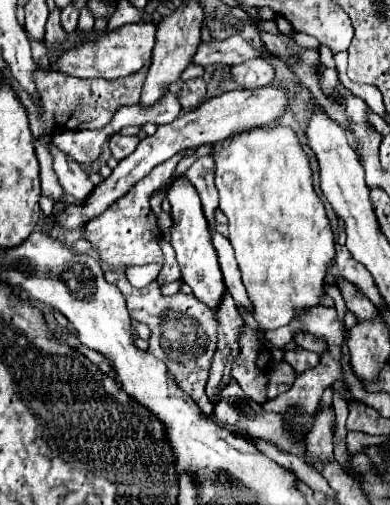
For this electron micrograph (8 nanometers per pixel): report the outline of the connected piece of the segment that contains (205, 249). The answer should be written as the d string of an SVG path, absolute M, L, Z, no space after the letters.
M183 177L173 181L171 189L167 191L167 199L171 203L171 215L173 215L173 229L171 229L171 245L177 255L177 263L181 269L181 279L193 289L193 295L199 297L209 309L215 309L219 305L219 297L223 297L223 277L219 269L219 261L215 257L215 247L211 245L211 231L205 221L199 195L195 193L195 187L187 183Z

